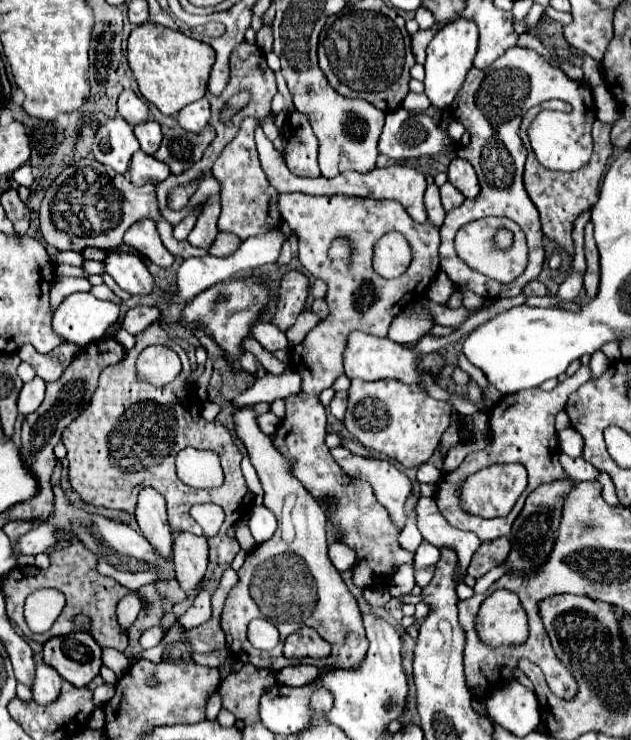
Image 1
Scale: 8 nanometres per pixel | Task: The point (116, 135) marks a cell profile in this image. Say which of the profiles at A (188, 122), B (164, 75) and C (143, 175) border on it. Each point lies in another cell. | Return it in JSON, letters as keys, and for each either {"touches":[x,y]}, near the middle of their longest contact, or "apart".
{"A":"apart","B":"apart","C":{"touches":[130,160]}}

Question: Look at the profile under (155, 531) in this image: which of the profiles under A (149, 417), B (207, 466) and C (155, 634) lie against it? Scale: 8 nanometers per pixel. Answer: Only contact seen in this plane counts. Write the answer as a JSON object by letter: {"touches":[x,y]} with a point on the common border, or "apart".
{"A":{"touches":[164,499]},"B":"apart","C":"apart"}

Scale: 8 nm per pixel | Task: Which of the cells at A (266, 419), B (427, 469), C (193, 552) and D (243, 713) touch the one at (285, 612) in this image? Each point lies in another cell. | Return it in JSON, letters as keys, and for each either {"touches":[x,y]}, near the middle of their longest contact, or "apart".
{"A":{"touches":[259,427]},"B":"apart","C":"apart","D":{"touches":[259,667]}}

